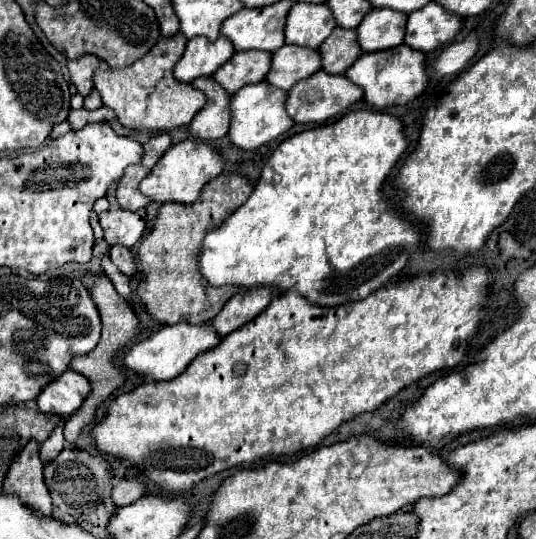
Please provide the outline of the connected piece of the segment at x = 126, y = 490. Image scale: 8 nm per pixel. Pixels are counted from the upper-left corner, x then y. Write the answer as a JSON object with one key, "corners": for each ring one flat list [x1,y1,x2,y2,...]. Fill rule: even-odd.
{"corners":[[122,480,122,482,114,484,110,496,112,496,114,506,122,508,122,506,128,506,134,500,138,500,142,494,144,494,144,484,142,482,138,482,138,480]]}

